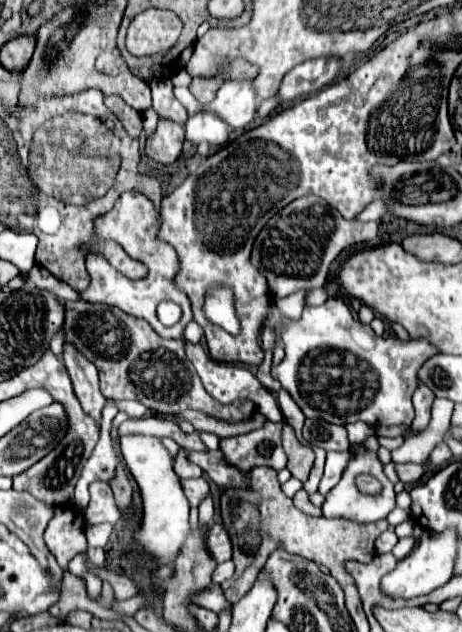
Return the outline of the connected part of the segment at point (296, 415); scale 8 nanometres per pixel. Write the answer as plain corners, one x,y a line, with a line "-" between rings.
284,389
278,393
278,403
280,403
280,409
284,413
284,421
294,429
296,437
300,442
306,442
302,436
305,415
296,405
296,402
290,399
290,395

